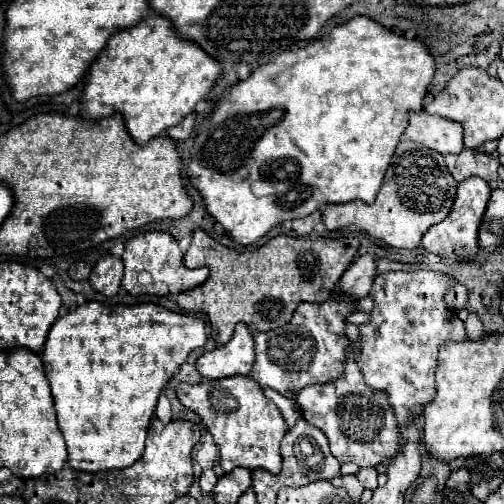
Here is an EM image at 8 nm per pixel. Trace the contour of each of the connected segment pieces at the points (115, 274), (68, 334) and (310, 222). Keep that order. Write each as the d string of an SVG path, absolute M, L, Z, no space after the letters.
M104 255L102 259L98 259L98 263L94 265L92 273L90 273L90 283L92 287L102 293L102 295L116 295L120 289L120 281L122 281L122 259L114 257L114 255Z
M86 301L84 305L78 305L58 317L48 333L42 361L52 387L58 425L66 441L70 467L94 473L124 469L136 463L144 455L144 441L160 391L186 357L204 345L206 323L202 319L174 313L154 303L106 305L100 301Z
M314 211L312 215L306 215L306 217L300 217L300 219L292 221L292 229L294 229L298 235L308 235L320 219L322 219L322 213L320 213L320 211Z

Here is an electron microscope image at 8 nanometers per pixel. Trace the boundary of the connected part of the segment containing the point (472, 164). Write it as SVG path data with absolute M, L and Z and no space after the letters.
M462 149L456 155L446 155L446 165L452 177L460 183L470 175L482 177L484 181L498 181L498 159L484 155L476 149Z

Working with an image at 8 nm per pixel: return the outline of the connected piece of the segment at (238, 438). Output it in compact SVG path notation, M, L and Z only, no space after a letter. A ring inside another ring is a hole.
M234 375L218 381L202 381L196 385L180 383L176 395L186 409L200 415L206 429L212 433L220 449L220 467L224 473L246 467L246 469L266 469L270 473L280 473L282 455L280 441L288 429L280 409L264 397L260 385L252 377Z

